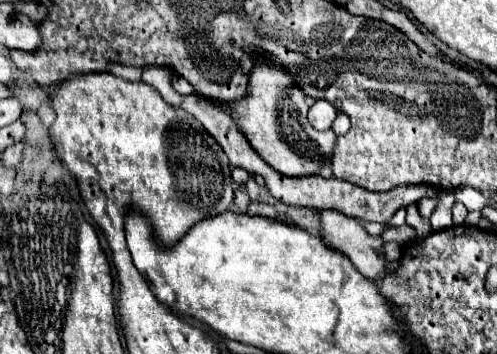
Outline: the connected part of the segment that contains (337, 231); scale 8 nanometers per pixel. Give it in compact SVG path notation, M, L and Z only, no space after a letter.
M323 210L323 212L317 212L319 214L319 220L321 220L321 230L319 230L319 238L325 242L325 246L329 248L335 248L337 252L341 252L343 256L347 256L355 268L369 280L377 280L385 274L385 258L383 258L383 240L381 236L371 236L359 220L355 218L349 218L341 212L335 212L335 210Z

